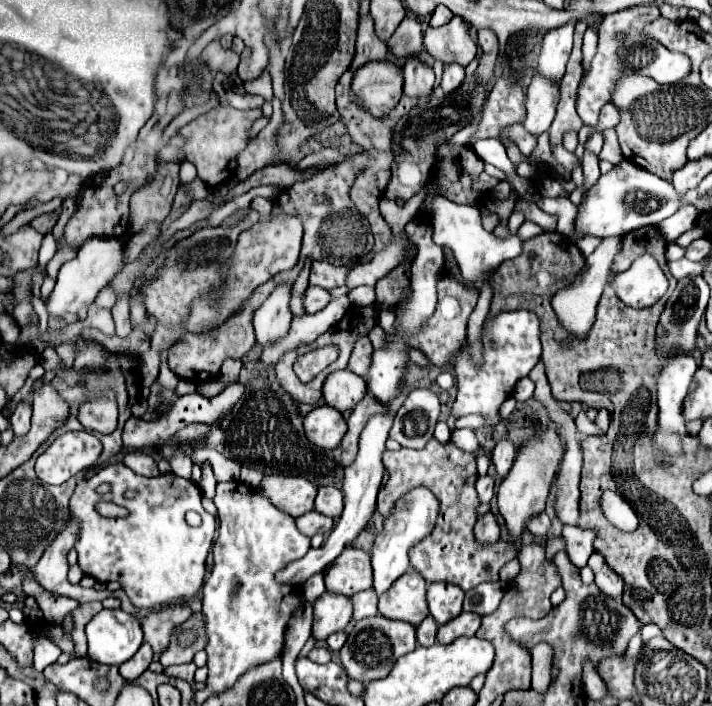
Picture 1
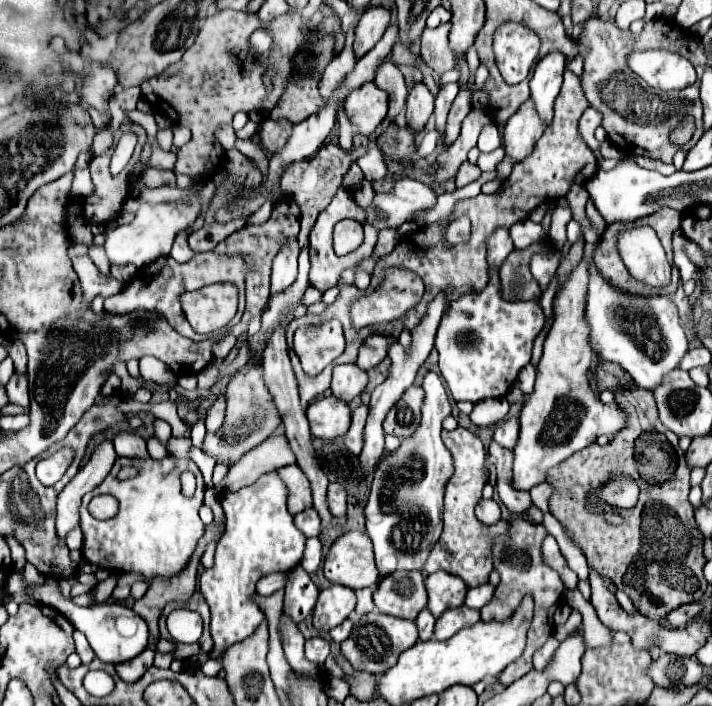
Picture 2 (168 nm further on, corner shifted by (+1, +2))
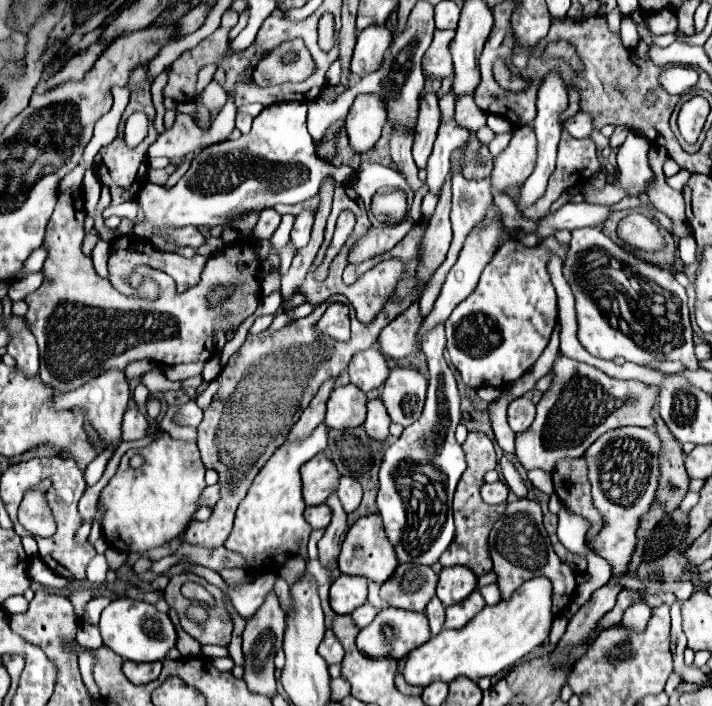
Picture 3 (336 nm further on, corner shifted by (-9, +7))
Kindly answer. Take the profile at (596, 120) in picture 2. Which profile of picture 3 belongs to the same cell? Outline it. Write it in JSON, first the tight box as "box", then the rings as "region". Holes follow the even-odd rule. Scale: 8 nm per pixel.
{"box":[562,113,592,139],"region":[[[576,113],[574,117],[568,117],[564,123],[562,123],[562,129],[568,131],[572,137],[576,139],[582,139],[582,137],[588,137],[590,131],[592,131],[592,117],[588,113]]]}

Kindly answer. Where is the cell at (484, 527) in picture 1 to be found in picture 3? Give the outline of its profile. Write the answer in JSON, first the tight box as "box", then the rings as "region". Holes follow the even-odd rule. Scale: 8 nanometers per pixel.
{"box":[482,481,508,505],"region":[[[496,481],[496,483],[484,483],[482,485],[482,499],[490,505],[498,505],[498,503],[506,503],[506,497],[508,497],[508,485],[502,483],[502,481]]]}

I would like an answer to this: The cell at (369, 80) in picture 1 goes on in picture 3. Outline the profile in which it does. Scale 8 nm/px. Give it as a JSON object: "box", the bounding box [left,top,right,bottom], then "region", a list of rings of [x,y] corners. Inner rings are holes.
{"box":[346,95,386,155],"region":[[[358,95],[346,117],[346,133],[350,147],[356,155],[370,151],[380,139],[382,127],[386,125],[386,105],[374,95]]]}

